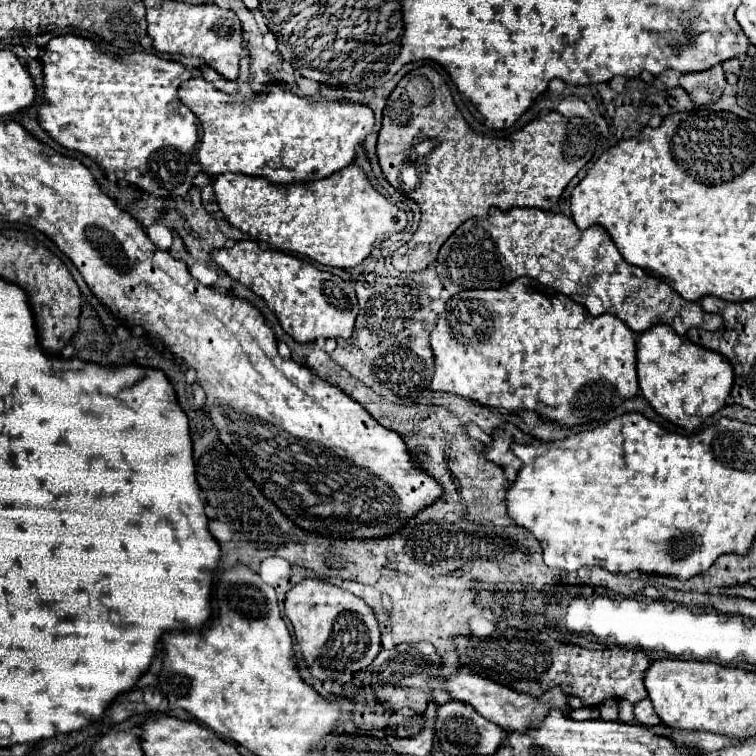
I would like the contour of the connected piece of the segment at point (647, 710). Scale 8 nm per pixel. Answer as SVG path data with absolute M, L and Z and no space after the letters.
M643 699L635 705L635 721L641 725L659 725L661 719L653 711L653 703L649 699Z

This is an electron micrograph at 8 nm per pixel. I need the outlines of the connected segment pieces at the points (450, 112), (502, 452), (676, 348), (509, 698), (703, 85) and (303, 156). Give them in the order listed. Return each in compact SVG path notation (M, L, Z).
M407 73L383 111L397 111L397 115L383 115L377 137L383 177L421 209L415 235L391 257L399 273L427 269L449 235L471 217L487 217L489 207L501 211L513 207L551 209L569 181L593 159L597 147L595 133L567 133L567 117L555 111L527 123L507 139L477 135L463 121L441 77L433 85L427 77Z
M511 425L509 429L497 429L493 435L493 443L487 447L487 459L501 467L513 465L519 471L523 461L513 455L511 445L513 443L531 443L531 441L533 439L527 433L523 433L521 429L517 429L515 425Z
M657 325L641 333L637 341L637 377L643 397L667 421L685 431L697 429L707 417L725 407L733 387L733 369L721 355L697 347L687 337L679 337L671 327Z
M459 671L457 675L443 679L443 691L447 691L455 701L473 705L479 715L493 721L505 731L525 731L529 723L539 723L543 715L547 715L547 711L553 707L567 713L567 701L569 701L569 695L561 695L561 691L547 691L539 699L529 699L529 695L517 695L517 691L509 691L499 683L487 683L487 679L481 679L467 671Z
M711 67L701 75L681 75L679 85L689 93L691 101L699 107L715 103L725 91L725 73L721 67Z
M203 77L181 83L177 91L203 127L197 149L197 161L207 175L227 171L265 177L273 183L303 183L329 177L355 159L357 145L373 129L373 111L361 103L347 101L311 101L285 87L257 93L253 99L235 99L217 91Z

